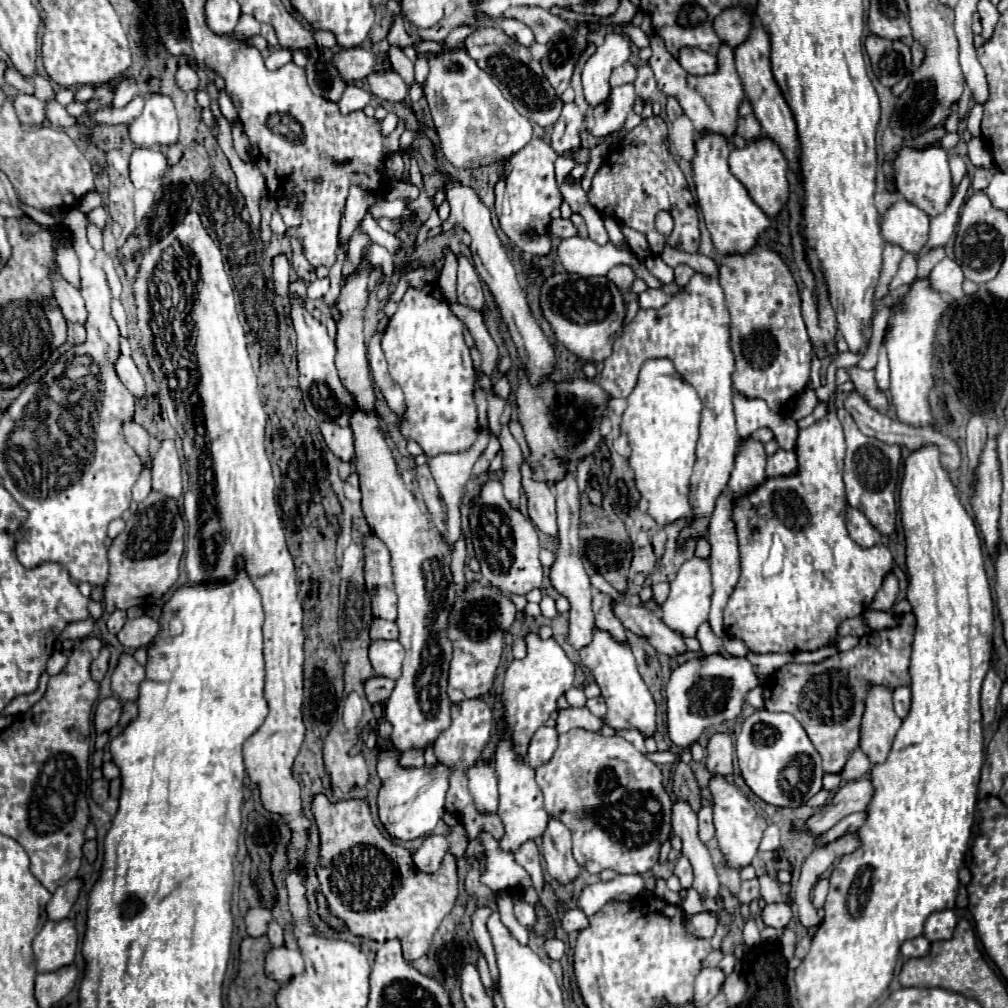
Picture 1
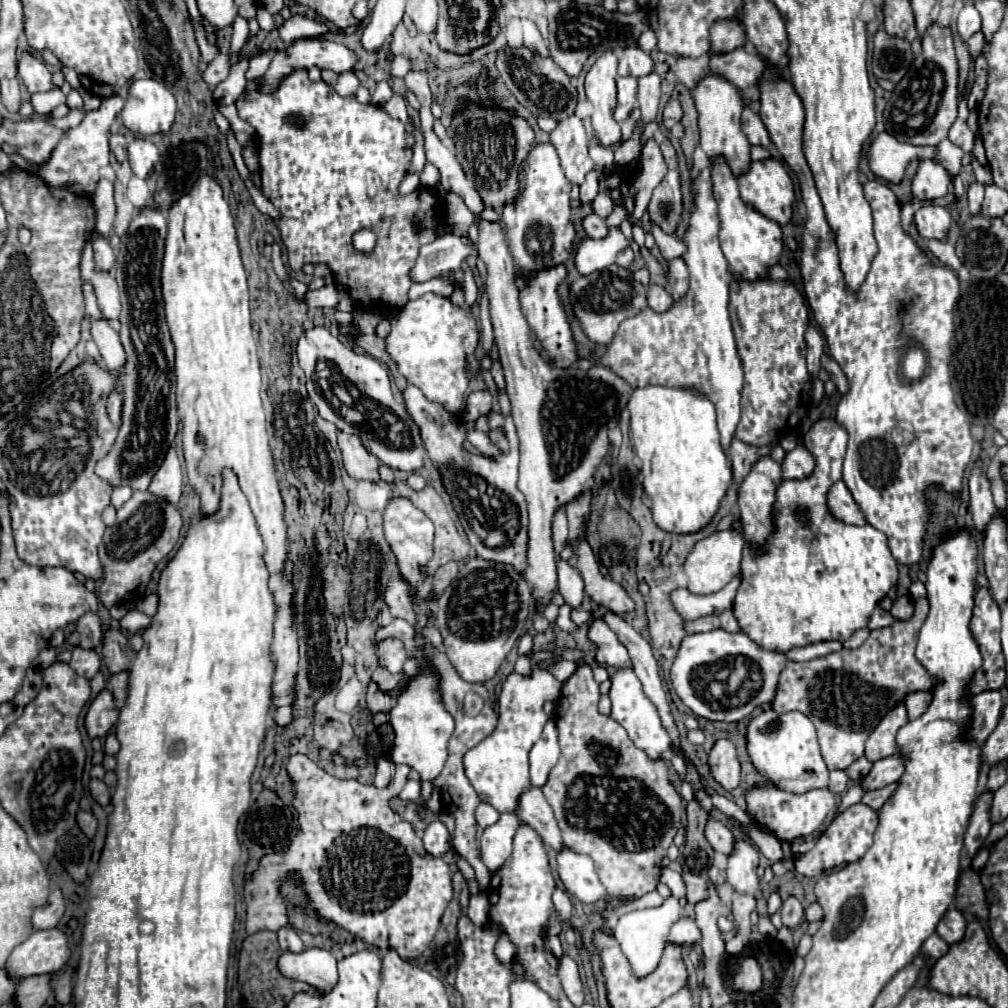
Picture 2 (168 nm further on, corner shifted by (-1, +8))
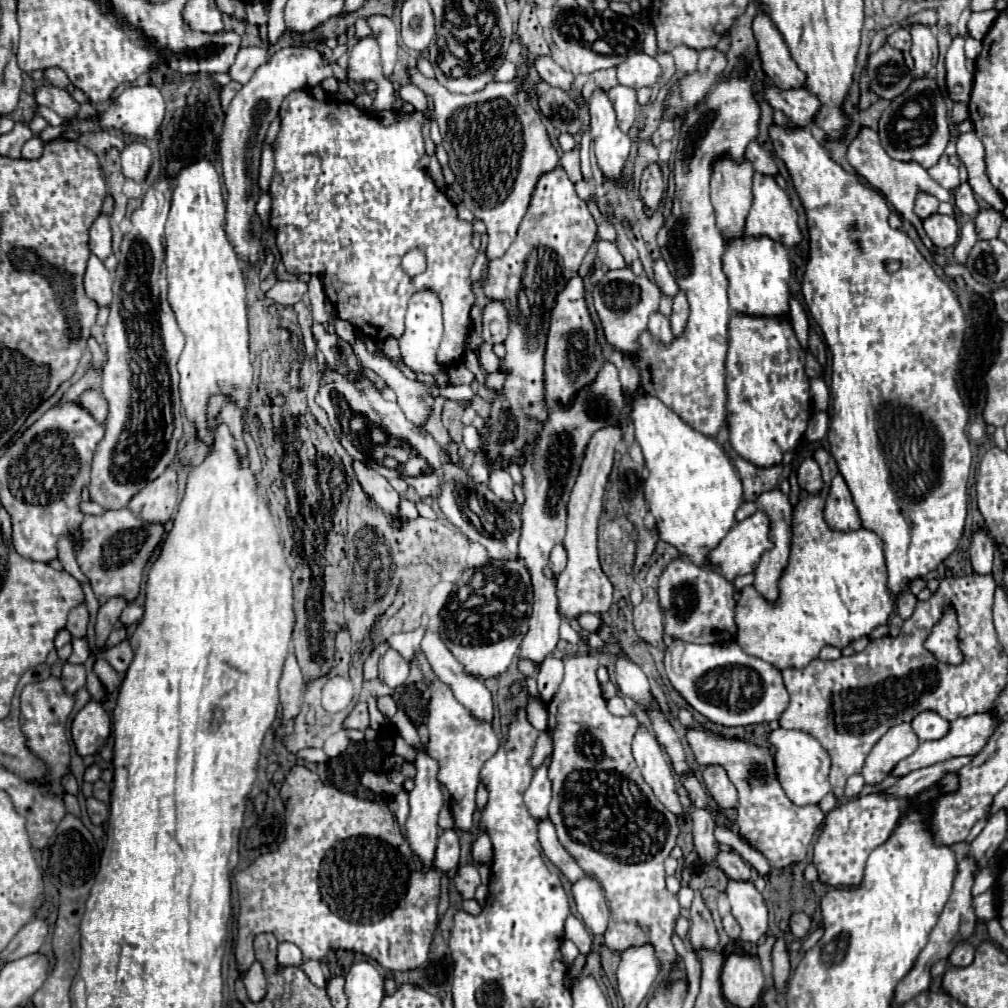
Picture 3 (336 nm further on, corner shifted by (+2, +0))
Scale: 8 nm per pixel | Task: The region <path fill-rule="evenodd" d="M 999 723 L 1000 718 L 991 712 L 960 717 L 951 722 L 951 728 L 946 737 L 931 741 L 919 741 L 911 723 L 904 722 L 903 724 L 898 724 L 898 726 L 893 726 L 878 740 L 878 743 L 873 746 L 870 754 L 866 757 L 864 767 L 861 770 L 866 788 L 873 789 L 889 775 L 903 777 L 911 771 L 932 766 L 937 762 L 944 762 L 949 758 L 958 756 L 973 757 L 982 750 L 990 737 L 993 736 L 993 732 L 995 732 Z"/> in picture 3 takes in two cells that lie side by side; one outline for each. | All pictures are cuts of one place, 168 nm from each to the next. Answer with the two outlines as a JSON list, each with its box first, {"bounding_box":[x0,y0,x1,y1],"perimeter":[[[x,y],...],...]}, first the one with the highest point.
[{"bounding_box":[891,712,1000,777],"perimeter":[[[991,712],[960,717],[951,722],[951,728],[949,733],[946,734],[946,737],[940,738],[940,740],[919,741],[919,748],[916,750],[915,754],[912,754],[909,758],[901,760],[901,762],[894,767],[891,775],[903,777],[911,771],[919,770],[919,768],[926,766],[932,766],[932,764],[937,762],[944,762],[945,760],[949,760],[949,758],[958,756],[973,757],[982,750],[990,737],[993,736],[993,732],[995,732],[999,723],[1000,718],[993,715]]]},{"bounding_box":[861,722,919,789],"perimeter":[[[904,722],[890,728],[866,757],[861,770],[866,788],[873,789],[881,784],[901,760],[915,754],[918,748],[919,738],[911,723]]]}]

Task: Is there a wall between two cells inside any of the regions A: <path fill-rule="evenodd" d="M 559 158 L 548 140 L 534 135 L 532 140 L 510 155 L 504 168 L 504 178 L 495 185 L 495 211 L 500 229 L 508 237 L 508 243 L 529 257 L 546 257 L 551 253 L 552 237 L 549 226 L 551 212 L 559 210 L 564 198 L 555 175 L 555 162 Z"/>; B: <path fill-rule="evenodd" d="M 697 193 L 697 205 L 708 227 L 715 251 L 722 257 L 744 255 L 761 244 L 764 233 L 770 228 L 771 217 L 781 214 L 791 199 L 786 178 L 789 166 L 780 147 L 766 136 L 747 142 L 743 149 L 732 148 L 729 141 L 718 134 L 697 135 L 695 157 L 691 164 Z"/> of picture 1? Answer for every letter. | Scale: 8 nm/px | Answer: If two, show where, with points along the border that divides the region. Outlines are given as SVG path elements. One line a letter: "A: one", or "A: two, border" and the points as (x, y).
A: one
B: two, border (732, 148), (728, 154), (729, 170), (747, 191), (749, 197), (770, 217)

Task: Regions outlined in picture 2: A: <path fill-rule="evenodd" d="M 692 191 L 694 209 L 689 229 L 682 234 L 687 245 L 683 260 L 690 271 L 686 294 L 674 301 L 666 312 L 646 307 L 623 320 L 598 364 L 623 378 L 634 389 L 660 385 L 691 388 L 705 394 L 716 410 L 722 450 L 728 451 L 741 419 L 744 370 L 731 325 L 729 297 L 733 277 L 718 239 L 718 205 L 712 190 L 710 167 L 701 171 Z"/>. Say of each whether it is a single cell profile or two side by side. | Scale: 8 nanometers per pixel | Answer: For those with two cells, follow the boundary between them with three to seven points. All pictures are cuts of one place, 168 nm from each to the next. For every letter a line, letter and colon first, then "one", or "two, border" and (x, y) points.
A: one

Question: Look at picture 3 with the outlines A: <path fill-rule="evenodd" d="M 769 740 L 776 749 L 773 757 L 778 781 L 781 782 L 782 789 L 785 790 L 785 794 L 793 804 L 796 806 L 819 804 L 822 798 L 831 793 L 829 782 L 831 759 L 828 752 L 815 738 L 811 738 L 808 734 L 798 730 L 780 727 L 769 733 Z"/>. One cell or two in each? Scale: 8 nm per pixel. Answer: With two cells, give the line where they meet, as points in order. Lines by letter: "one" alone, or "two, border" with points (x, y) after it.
A: one

